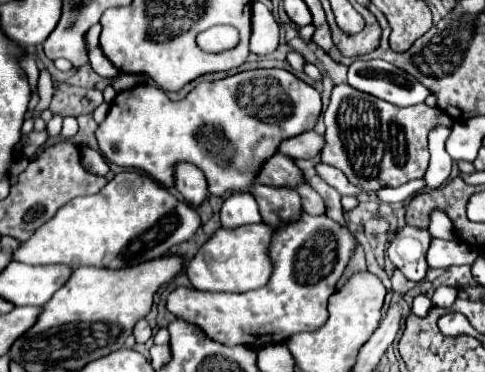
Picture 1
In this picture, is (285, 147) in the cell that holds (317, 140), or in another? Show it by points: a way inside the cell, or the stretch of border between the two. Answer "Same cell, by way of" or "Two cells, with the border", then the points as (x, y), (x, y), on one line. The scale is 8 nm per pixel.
Same cell, by way of (301, 148)

